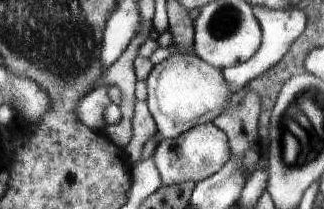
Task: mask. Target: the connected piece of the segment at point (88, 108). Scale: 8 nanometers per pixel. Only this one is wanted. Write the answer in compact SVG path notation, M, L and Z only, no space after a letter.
M102 85L95 91L90 91L84 101L78 105L78 115L80 123L88 125L92 131L103 132L108 123L106 123L106 111L110 107L110 89L112 85Z

